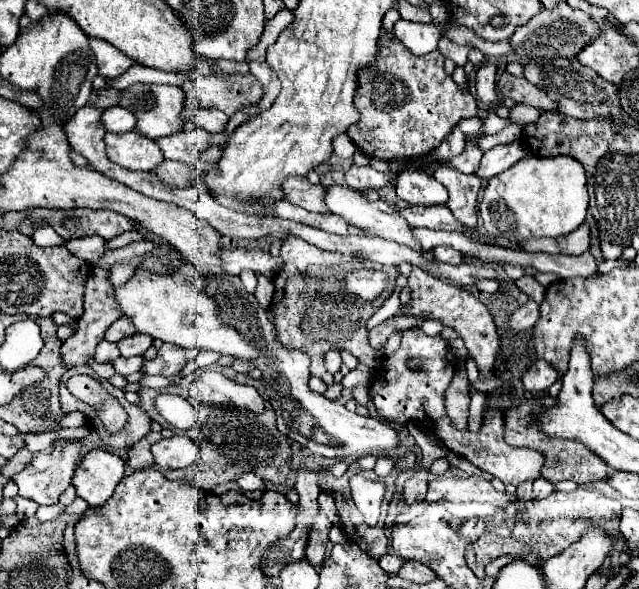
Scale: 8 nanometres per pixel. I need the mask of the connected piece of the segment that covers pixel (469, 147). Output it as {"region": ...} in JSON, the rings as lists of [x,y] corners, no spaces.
{"region":[[[468,135],[464,151],[458,157],[448,159],[446,165],[452,165],[460,173],[476,173],[476,169],[480,165],[480,157],[482,157],[482,151],[476,147],[476,139],[478,139],[478,135]]]}

